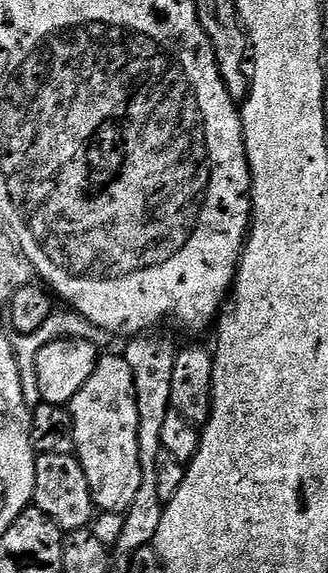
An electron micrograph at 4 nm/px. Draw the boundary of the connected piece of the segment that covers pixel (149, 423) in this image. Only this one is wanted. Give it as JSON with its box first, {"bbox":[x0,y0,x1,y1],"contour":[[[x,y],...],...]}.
{"bbox":[114,336,178,556],"contour":[[[136,336],[122,356],[126,364],[130,364],[130,372],[134,376],[134,392],[138,404],[138,456],[142,468],[142,484],[138,488],[138,496],[134,496],[134,504],[124,514],[122,536],[114,547],[117,555],[131,556],[139,550],[151,547],[156,540],[158,524],[162,524],[165,503],[158,500],[158,452],[162,449],[162,424],[166,424],[166,416],[171,410],[170,379],[174,373],[174,360],[178,349],[168,338],[152,338],[156,336]]]}

